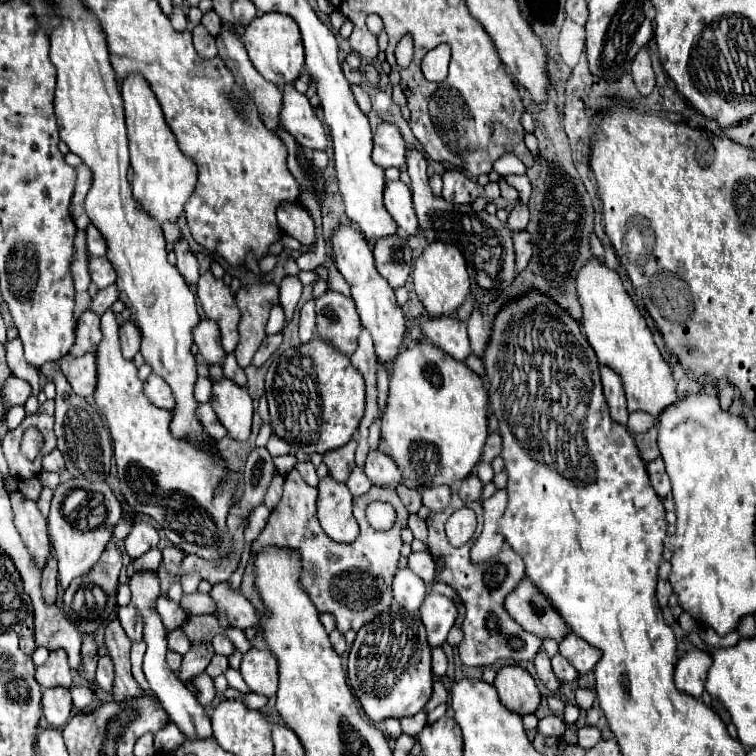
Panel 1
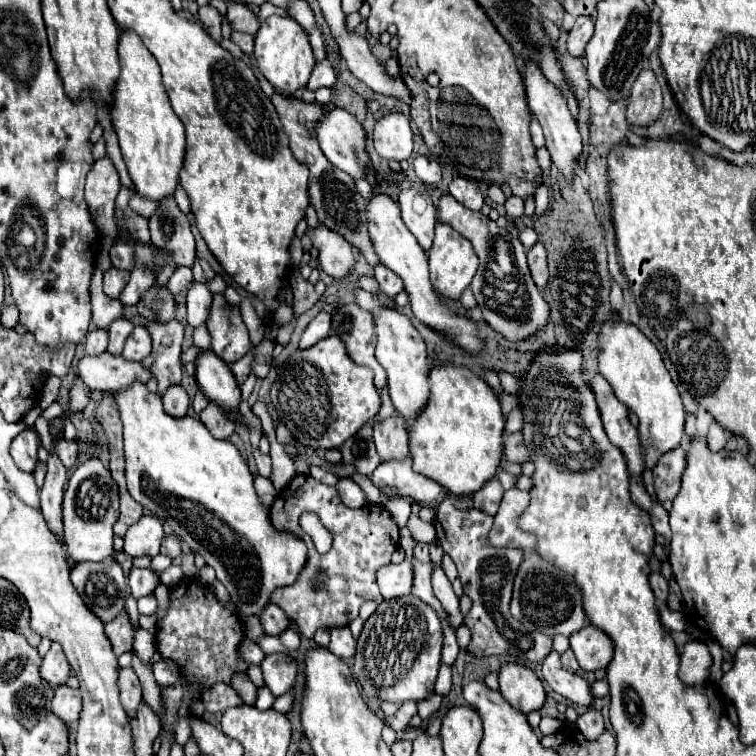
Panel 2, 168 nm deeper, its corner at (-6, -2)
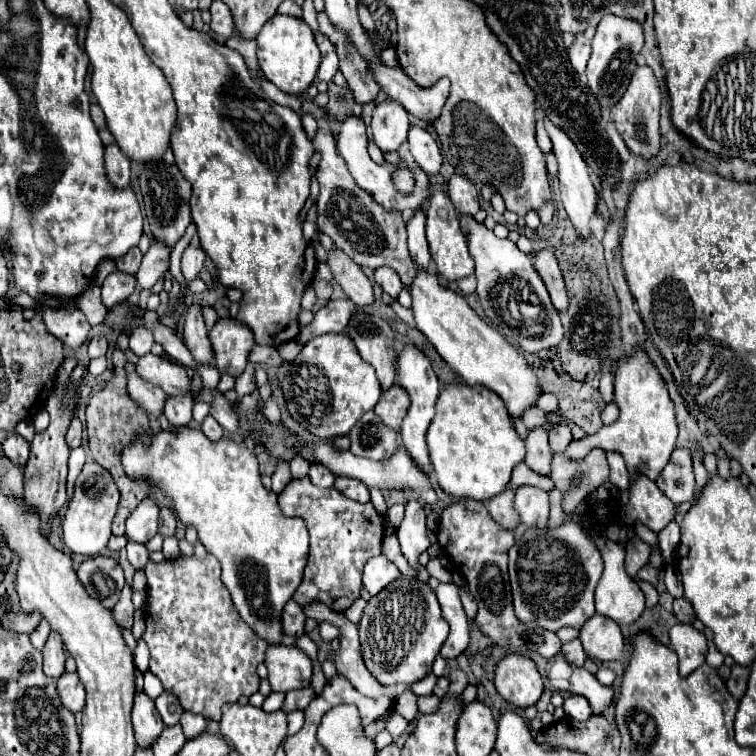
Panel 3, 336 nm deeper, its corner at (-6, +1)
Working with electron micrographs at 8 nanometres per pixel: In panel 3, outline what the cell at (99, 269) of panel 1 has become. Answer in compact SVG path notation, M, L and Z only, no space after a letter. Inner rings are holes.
M115 270L113 274L109 274L101 286L101 302L107 306L107 308L113 308L121 302L125 302L133 290L137 286L137 280L135 276L129 276L129 274L121 274L119 270Z

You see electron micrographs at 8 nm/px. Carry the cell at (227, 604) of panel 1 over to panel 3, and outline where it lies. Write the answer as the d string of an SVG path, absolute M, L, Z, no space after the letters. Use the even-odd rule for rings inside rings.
M289 600L285 606L285 614L283 614L283 630L287 636L303 636L305 634L305 612L303 608L295 602Z

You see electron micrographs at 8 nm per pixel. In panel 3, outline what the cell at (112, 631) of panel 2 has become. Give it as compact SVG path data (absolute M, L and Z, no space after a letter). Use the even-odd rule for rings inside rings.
M125 584L125 588L121 590L119 602L113 608L113 616L115 616L115 620L119 622L121 628L129 628L131 630L133 610L135 608L133 608L133 602L131 602L131 586Z

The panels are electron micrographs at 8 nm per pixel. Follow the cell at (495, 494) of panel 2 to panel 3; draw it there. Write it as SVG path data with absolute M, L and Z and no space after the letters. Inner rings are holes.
M505 490L501 492L499 496L491 498L487 502L487 508L489 508L489 514L493 516L493 520L503 528L503 530L509 530L513 532L519 524L519 514L513 510L513 490Z

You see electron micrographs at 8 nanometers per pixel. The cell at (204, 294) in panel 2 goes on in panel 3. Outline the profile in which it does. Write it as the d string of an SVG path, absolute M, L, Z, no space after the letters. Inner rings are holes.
M187 246L185 252L183 252L183 258L181 258L181 272L185 276L185 280L193 280L197 278L199 270L203 268L203 260L205 260L205 252L199 248L199 246Z

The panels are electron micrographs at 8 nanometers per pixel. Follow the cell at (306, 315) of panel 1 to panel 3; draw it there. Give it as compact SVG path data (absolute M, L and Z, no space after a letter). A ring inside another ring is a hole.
M331 300L325 308L315 312L315 320L309 326L301 326L297 342L305 344L315 336L327 332L343 332L355 314L355 304L351 300Z

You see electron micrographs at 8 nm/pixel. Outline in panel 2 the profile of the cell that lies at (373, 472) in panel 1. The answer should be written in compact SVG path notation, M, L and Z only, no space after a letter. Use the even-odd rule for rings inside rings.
M399 415L385 419L383 423L375 425L375 447L381 461L401 461L407 459L407 421Z

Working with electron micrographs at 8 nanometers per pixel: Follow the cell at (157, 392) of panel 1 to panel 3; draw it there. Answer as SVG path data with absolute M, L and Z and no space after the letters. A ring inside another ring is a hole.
M189 394L183 396L169 396L165 404L165 416L173 426L189 426L191 422L191 410L193 410L193 398Z

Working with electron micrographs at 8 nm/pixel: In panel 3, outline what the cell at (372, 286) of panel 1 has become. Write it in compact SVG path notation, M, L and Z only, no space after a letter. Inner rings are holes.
M405 346L405 348L399 350L399 354L397 354L397 380L401 382L401 386L405 386L405 390L411 396L411 406L409 406L409 412L407 412L403 426L401 426L403 446L409 452L411 460L427 476L431 476L433 468L431 468L431 460L429 460L429 452L427 452L425 434L427 434L427 428L429 428L433 414L435 414L435 402L437 402L437 396L439 396L439 380L437 380L433 368L431 368L429 358L423 352L419 352L415 346Z

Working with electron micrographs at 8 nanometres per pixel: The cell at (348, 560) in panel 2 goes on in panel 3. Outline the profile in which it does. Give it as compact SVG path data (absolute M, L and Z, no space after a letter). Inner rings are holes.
M309 476L291 480L279 494L279 508L285 516L299 516L305 520L311 544L305 566L305 576L293 600L305 606L307 602L325 602L335 612L345 612L355 598L361 596L361 570L371 556L381 554L383 518L371 502L359 504L345 498L337 488L319 488Z

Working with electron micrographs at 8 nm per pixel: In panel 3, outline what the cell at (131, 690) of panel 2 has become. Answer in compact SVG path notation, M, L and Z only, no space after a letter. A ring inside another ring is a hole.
M145 692L135 694L135 704L133 704L133 728L135 728L135 738L141 748L153 746L153 742L159 738L163 732L165 724L161 716L157 714L155 702L145 696Z

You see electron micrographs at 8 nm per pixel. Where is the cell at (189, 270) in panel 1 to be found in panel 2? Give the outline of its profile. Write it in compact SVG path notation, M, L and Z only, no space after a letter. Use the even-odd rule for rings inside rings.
M175 199L159 201L159 211L149 219L149 231L155 245L175 253L177 265L191 267L195 263L195 237L187 215L181 213Z

